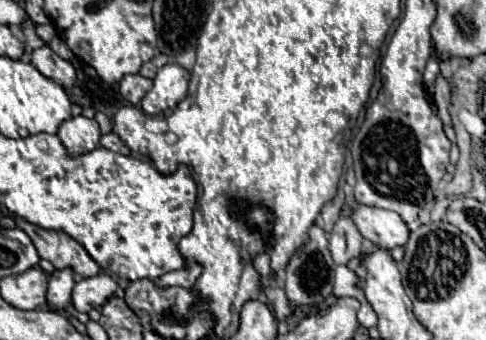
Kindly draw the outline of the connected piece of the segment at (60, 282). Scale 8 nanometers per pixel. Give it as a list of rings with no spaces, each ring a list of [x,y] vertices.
[[[70,269],[54,271],[48,281],[46,301],[52,309],[66,309],[70,305],[70,293],[74,287],[74,273]]]

